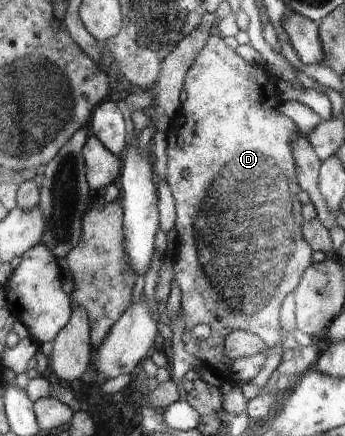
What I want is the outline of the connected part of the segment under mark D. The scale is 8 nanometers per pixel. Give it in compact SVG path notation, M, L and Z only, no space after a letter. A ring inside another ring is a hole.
M215 31L208 35L204 48L196 57L190 70L186 73L184 89L187 94L186 100L181 104L179 111L170 119L169 128L166 132L167 136L167 167L168 172L166 182L170 187L173 199L175 200L175 228L178 231L178 260L174 261L173 280L178 283L181 288L181 316L185 319L185 331L183 342L185 350L190 354L200 358L203 364L214 372L222 372L232 364L242 364L244 368L240 368L240 380L252 380L252 376L256 376L266 357L277 344L282 345L282 337L280 337L279 312L283 300L294 291L300 282L303 272L313 263L313 250L305 241L302 232L303 216L301 213L301 204L297 197L301 188L297 181L297 168L295 163L295 154L293 147L295 140L302 136L298 126L284 115L278 107L282 102L278 102L277 94L277 78L274 78L265 66L259 66L255 63L250 63L235 50L231 49L224 43L224 39ZM197 324L209 324L210 336L206 339L197 338L194 336L194 326ZM236 329L242 329L244 332L251 332L259 336L266 345L267 350L261 353L256 353L256 356L248 356L248 360L232 360L226 358L224 354L225 338L229 332Z

